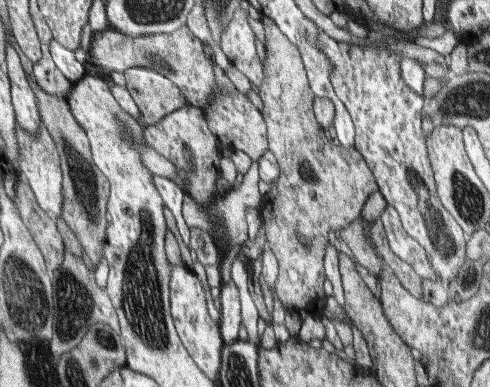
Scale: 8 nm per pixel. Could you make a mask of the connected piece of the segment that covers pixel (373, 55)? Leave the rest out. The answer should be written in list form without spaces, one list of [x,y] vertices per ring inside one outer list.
[[[322,30],[317,38],[319,48],[329,56],[333,64],[329,77],[334,91],[345,104],[354,123],[354,147],[371,168],[386,203],[393,205],[398,211],[404,230],[424,247],[427,259],[437,273],[433,279],[447,279],[447,275],[453,275],[455,265],[449,263],[449,259],[445,259],[443,263],[443,255],[433,247],[429,231],[423,223],[423,215],[417,209],[417,192],[409,181],[409,169],[413,165],[429,167],[431,163],[421,127],[424,97],[410,91],[406,87],[407,83],[401,79],[399,62],[403,55],[390,53],[384,45],[362,48],[352,43],[339,42]]]

